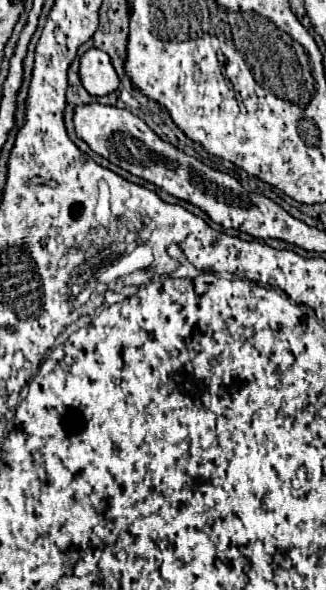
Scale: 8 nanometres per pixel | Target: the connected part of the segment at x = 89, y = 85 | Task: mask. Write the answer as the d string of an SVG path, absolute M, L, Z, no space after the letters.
M87 50L81 56L79 78L91 96L105 96L117 90L119 78L111 66L111 58L103 50Z

